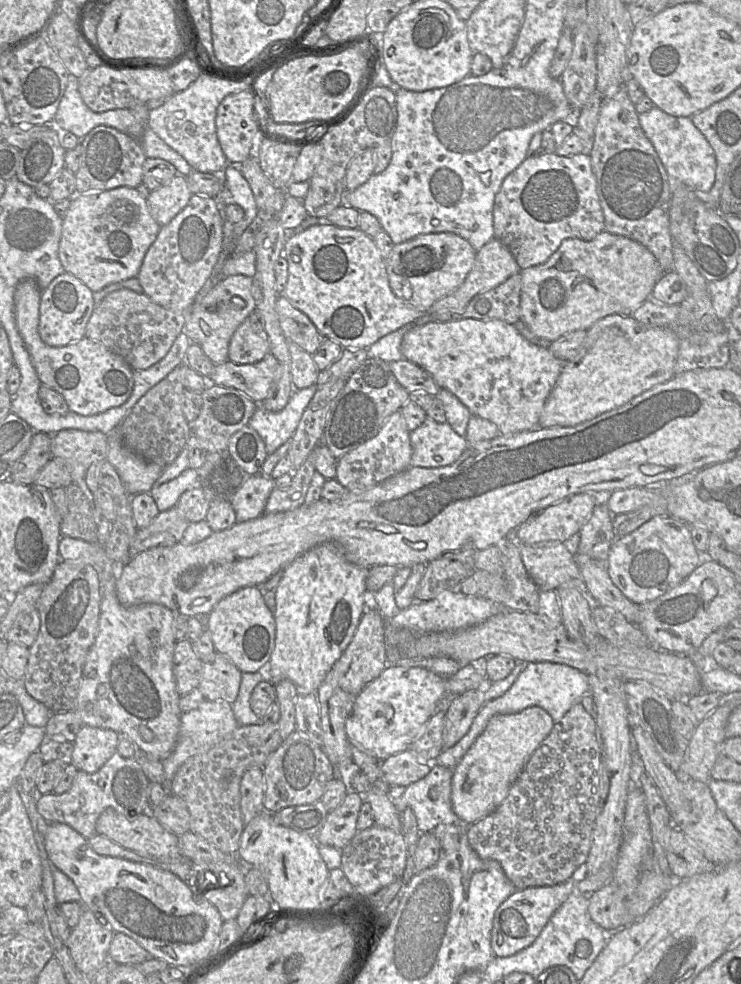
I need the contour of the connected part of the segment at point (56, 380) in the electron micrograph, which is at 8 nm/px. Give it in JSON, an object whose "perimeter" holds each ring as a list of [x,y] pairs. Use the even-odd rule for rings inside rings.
{"perimeter":[[[33,278],[21,280],[14,292],[17,329],[41,384],[61,393],[69,411],[84,416],[124,404],[133,389],[133,369],[122,357],[86,336],[62,347],[51,347],[41,340],[38,333],[41,292]]]}

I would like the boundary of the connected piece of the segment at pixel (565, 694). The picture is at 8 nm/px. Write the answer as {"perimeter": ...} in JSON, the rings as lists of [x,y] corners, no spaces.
{"perimeter":[[[529,662],[511,688],[501,697],[484,704],[465,736],[451,748],[442,751],[434,760],[434,764],[454,769],[495,715],[515,714],[528,707],[538,706],[552,717],[554,723],[560,721],[570,708],[579,703],[582,696],[585,695],[584,684],[589,684],[588,675],[576,668],[553,662]]]}

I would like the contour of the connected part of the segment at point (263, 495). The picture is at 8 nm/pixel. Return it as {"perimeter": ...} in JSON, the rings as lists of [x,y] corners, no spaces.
{"perimeter":[[[261,473],[245,477],[242,484],[229,496],[236,522],[252,520],[265,513],[267,499],[275,487],[274,480]]]}

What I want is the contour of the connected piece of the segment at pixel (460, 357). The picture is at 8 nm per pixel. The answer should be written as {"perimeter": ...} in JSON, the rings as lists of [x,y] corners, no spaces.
{"perimeter":[[[498,319],[436,320],[411,325],[403,336],[400,349],[404,359],[422,367],[440,388],[455,395],[472,415],[494,423],[502,435],[540,428],[538,422],[544,404],[565,365],[548,348],[529,342],[512,324]]]}

